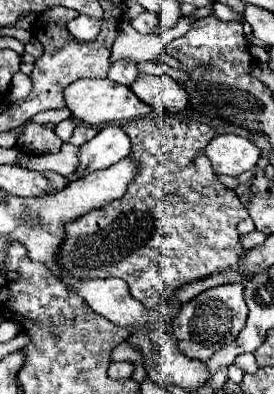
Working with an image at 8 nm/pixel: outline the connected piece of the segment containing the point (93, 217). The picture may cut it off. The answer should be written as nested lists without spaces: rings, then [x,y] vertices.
[[[159,115],[133,119],[129,123],[123,123],[121,129],[131,139],[129,155],[133,159],[139,159],[139,171],[121,199],[115,199],[107,207],[91,211],[89,215],[67,223],[61,265],[73,275],[125,279],[131,295],[139,299],[145,307],[159,311],[167,327],[171,327],[173,315],[179,311],[179,305],[173,303],[169,307],[161,307],[161,299],[173,297],[175,289],[185,283],[209,277],[213,273],[223,273],[233,267],[233,263],[241,259],[241,251],[245,251],[239,245],[237,223],[247,219],[249,213],[235,195],[235,191],[227,189],[213,175],[213,171],[209,171],[209,159],[201,155],[203,147],[207,147],[209,141],[215,137],[213,127],[199,121],[181,121],[175,115]]]

